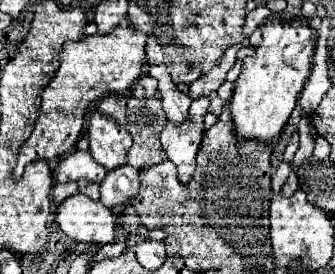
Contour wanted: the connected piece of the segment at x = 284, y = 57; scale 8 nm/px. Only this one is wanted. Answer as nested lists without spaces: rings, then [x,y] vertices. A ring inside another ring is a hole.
[[[270,19],[262,27],[262,43],[252,57],[242,61],[242,73],[234,83],[230,99],[230,115],[234,123],[234,135],[238,139],[256,139],[272,143],[274,137],[286,125],[290,113],[296,107],[298,95],[310,75],[314,63],[316,31],[306,21],[280,21]]]

